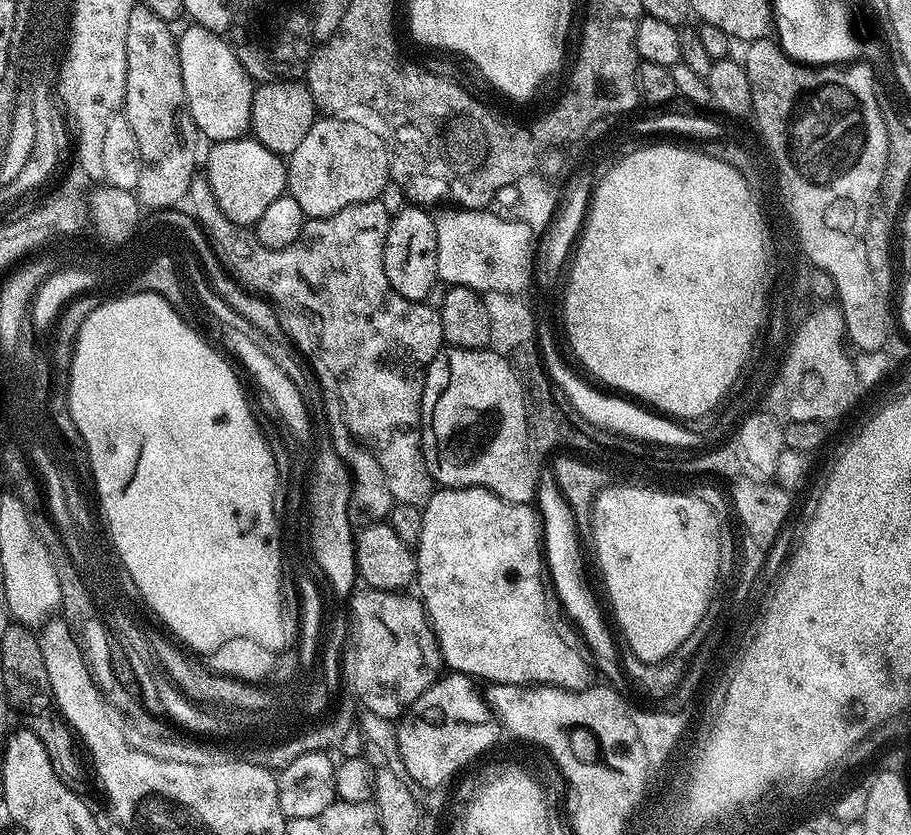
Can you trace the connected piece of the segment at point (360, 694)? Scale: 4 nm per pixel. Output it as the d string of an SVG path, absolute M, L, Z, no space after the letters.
M364 586L353 591L350 599L356 645L344 657L343 679L351 695L357 701L360 699L365 709L389 718L402 717L442 672L440 647L423 603L415 595L404 595L408 594Z

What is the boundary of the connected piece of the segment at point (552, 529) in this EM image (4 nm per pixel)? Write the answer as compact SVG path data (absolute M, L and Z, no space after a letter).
M546 470L546 472L541 471L539 473L538 483L536 485L536 499L534 501L534 504L535 504L535 507L538 509L538 515L539 515L540 522L542 525L542 552L543 552L543 555L546 557L546 572L547 572L547 575L550 577L550 587L551 587L552 591L555 592L556 599L559 600L561 609L562 609L565 617L567 617L567 619L569 621L571 621L571 623L574 625L576 631L580 633L580 635L594 661L595 671L597 673L599 673L599 675L601 672L601 674L604 675L606 679L608 679L608 680L605 680L607 687L615 688L617 690L623 689L626 684L626 677L625 677L624 670L621 667L621 657L618 655L618 647L616 648L615 642L612 641L613 629L610 627L610 624L609 624L610 629L608 629L608 624L606 621L604 621L604 616L602 613L600 613L599 606L596 605L596 596L594 593L591 592L590 589L588 589L588 584L586 581L584 581L584 564L582 561L580 561L580 545L582 545L582 539L581 539L580 533L577 532L575 515L573 514L573 512L571 510L571 506L569 506L566 498L560 492L559 486L556 485L556 480L551 471Z

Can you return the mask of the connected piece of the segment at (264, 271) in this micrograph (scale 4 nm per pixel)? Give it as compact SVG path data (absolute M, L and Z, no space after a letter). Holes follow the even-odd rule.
M197 174L193 176L186 194L182 194L178 209L182 214L189 215L190 218L195 220L198 227L205 233L207 240L212 245L213 254L220 259L220 264L228 275L235 278L243 288L255 292L257 296L264 297L272 305L272 309L278 314L278 322L282 326L285 337L289 341L292 339L296 343L296 348L302 355L308 356L310 362L308 364L323 387L329 393L332 391L340 399L340 408L344 411L342 421L348 428L348 431L352 433L353 439L364 445L368 452L378 460L378 464L382 466L382 471L386 476L386 483L390 488L390 494L395 503L409 504L410 506L422 506L425 504L433 494L434 481L424 461L424 447L422 446L422 434L420 433L420 403L422 402L424 383L426 382L426 374L428 373L430 362L434 362L436 355L445 347L444 331L442 330L439 311L432 309L425 302L402 298L402 294L398 294L398 290L394 290L390 286L390 278L386 278L384 247L386 246L390 213L386 210L386 206L382 201L379 198L367 200L354 206L346 206L342 210L335 212L332 216L318 216L305 219L302 234L298 234L295 242L285 248L264 248L262 242L258 242L255 231L251 227L230 222L230 218L226 218L226 214L222 214L222 210L210 190L207 175ZM230 252L248 252L248 268L240 268L238 256L234 256L236 260L230 260Z

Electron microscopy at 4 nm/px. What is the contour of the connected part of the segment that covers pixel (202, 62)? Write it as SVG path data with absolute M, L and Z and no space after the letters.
M192 24L178 36L178 58L182 66L182 86L186 90L188 109L196 123L196 130L205 141L238 140L249 135L252 126L252 94L254 80L248 77L236 52L224 41L223 35L211 32L200 24Z

